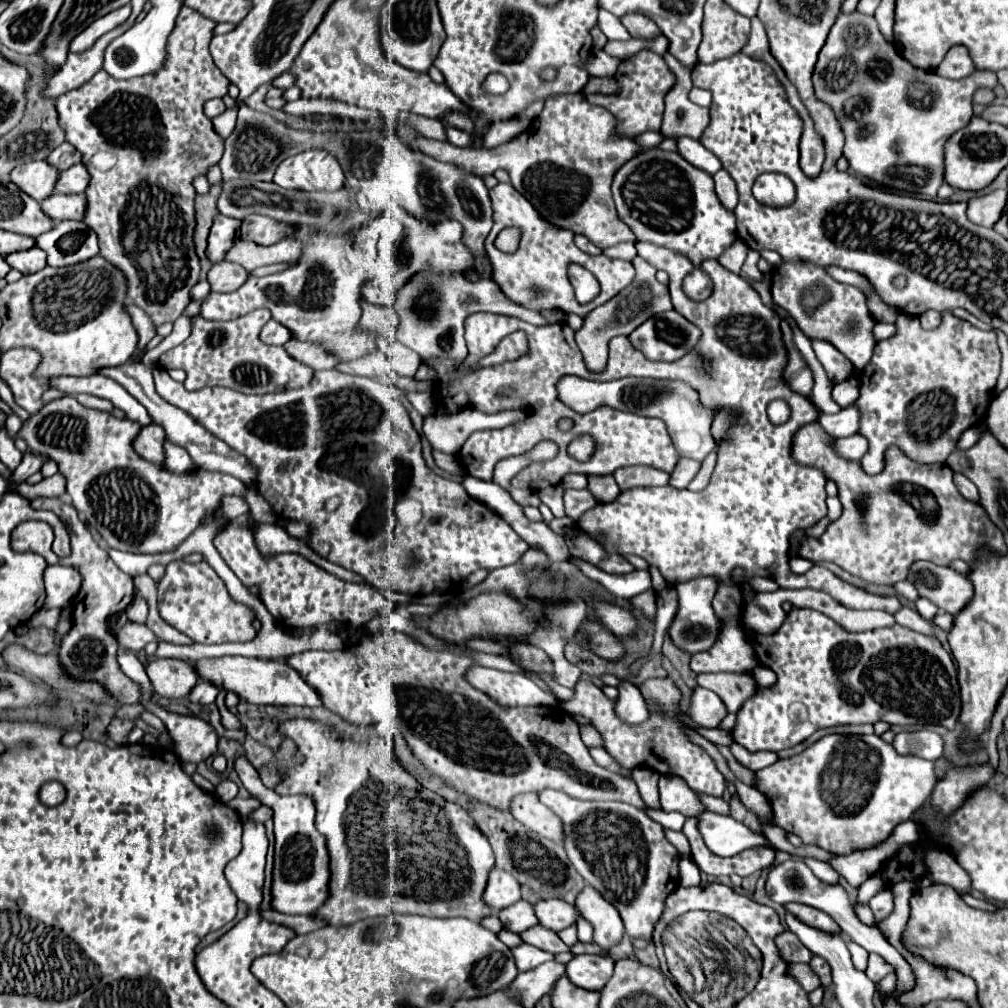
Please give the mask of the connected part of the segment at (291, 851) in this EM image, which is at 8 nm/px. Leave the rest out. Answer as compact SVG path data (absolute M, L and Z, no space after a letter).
M235 756L235 772L243 786L261 804L275 812L275 870L273 870L273 910L283 914L313 914L329 898L329 852L325 836L315 828L315 804L305 794L279 796L265 788L259 780L257 770L245 756Z

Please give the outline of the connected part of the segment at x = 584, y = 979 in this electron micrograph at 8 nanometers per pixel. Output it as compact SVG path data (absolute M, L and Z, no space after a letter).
M575 956L567 964L567 978L585 990L601 990L613 976L613 968L611 956Z

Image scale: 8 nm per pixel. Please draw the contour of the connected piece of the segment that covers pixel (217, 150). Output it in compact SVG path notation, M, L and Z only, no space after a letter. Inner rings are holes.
M183 6L179 16L177 16L177 24L173 30L173 36L169 38L169 60L165 62L165 68L161 68L161 72L153 74L153 76L143 76L137 80L113 80L107 72L97 72L91 80L87 80L83 86L79 86L73 92L67 92L63 96L57 98L57 112L59 112L59 124L67 134L67 142L71 142L79 152L83 152L83 164L87 166L89 174L91 174L91 184L85 190L87 200L89 200L89 212L85 216L85 222L97 232L99 236L99 254L105 256L105 260L109 260L111 264L115 264L117 268L121 268L129 280L129 300L143 308L151 320L155 322L155 326L163 324L163 322L175 322L183 310L187 308L187 304L191 302L189 290L191 286L197 284L199 280L199 258L195 254L195 244L193 244L193 230L195 230L195 188L193 188L193 178L197 176L205 176L209 172L211 166L219 164L221 156L223 156L223 138L215 132L211 120L203 114L203 104L211 98L223 98L227 94L227 86L229 80L221 74L221 70L215 66L211 52L209 52L209 44L213 38L213 30L215 30L217 22L209 20L205 16L201 16L199 12ZM93 160L113 160L113 164L109 166L97 166Z

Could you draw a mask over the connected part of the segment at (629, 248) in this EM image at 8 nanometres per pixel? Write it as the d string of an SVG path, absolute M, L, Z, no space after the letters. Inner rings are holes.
M621 242L617 246L607 248L603 254L611 258L621 258L621 260L633 260L633 256L637 256L637 250L635 250L635 242Z

